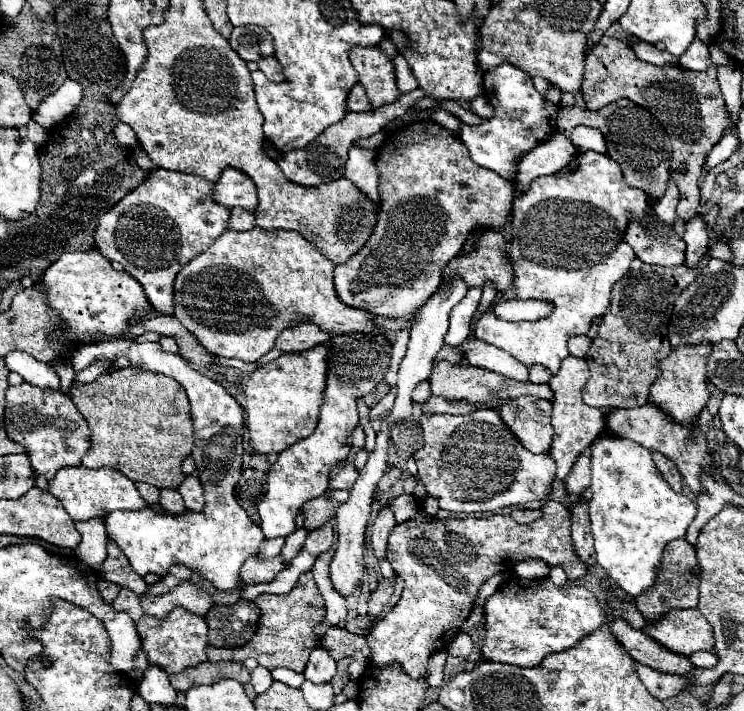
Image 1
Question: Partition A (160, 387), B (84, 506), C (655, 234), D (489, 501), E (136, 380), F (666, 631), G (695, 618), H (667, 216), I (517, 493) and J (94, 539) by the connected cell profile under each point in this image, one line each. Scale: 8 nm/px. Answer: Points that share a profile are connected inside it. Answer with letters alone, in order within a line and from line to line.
A E
B
C
D I
F G
H
J

